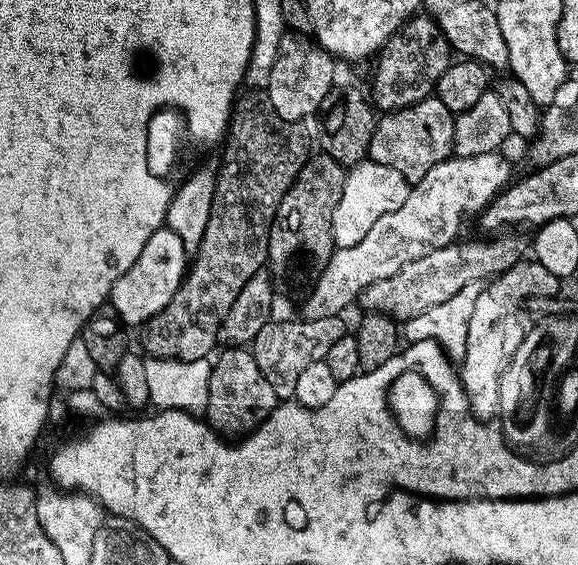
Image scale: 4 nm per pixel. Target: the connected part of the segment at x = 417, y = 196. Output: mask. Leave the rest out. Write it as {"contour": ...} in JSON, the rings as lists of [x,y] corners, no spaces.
{"contour":[[[502,151],[476,156],[452,155],[433,166],[425,178],[414,181],[405,202],[401,202],[397,210],[381,214],[357,246],[336,248],[325,270],[306,293],[307,305],[302,315],[309,320],[339,316],[350,304],[354,305],[373,282],[397,274],[397,270],[413,262],[413,258],[425,258],[425,254],[441,246],[456,243],[458,236],[455,235],[463,224],[463,216],[470,212],[482,213],[512,179],[511,164],[503,155]]]}

